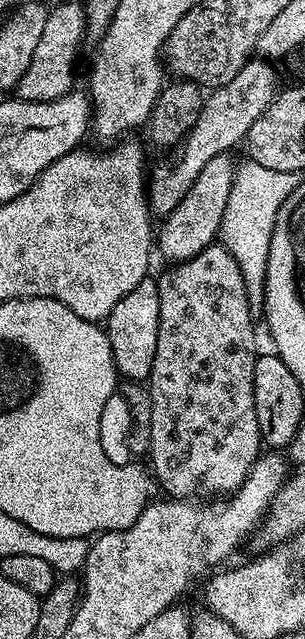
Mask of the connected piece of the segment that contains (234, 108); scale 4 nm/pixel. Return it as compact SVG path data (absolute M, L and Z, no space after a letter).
M251 58L224 86L213 89L203 99L200 118L196 118L196 126L187 132L185 140L180 145L182 153L178 156L178 161L171 168L153 169L148 180L148 203L155 213L159 212L159 217L165 218L169 212L176 210L180 206L180 198L192 190L192 182L196 182L200 170L204 170L207 162L212 162L212 158L227 155L231 150L245 141L248 130L252 130L252 122L268 110L268 106L278 95L278 76L274 73L275 65L265 58Z

